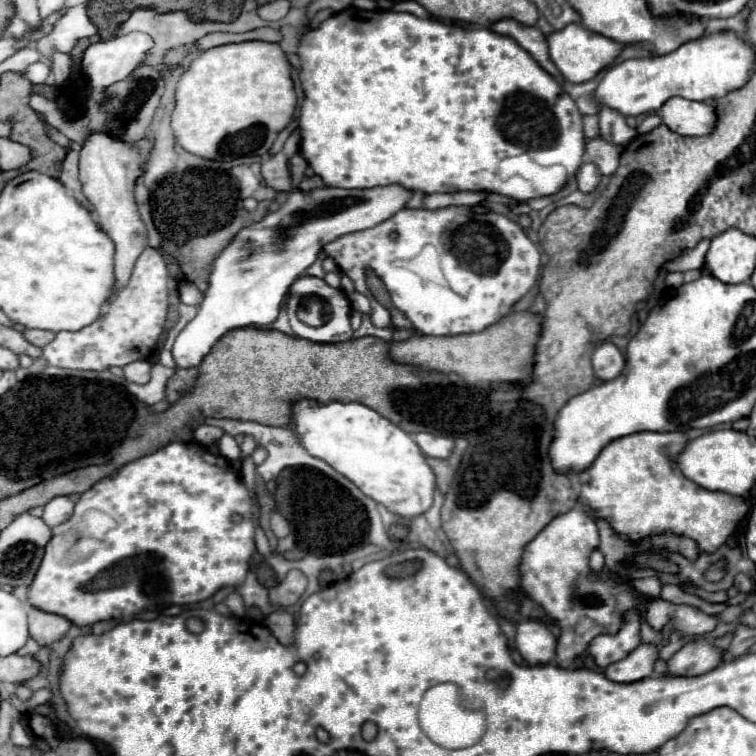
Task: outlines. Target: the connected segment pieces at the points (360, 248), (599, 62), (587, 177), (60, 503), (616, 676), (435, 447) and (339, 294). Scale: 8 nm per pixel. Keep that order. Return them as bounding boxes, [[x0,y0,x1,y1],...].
[[325,208,541,336],[547,24,623,84],[577,162,601,192],[43,496,73,528],[605,644,657,682],[415,432,455,458],[285,276,353,342]]

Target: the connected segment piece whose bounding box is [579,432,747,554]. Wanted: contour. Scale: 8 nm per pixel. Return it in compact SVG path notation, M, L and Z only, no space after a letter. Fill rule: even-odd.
M637 432L609 442L595 462L579 472L581 502L589 506L599 520L605 520L617 536L631 544L641 544L653 534L677 534L695 540L701 552L715 552L735 530L737 522L747 514L747 504L743 498L735 498L725 492L709 492L687 480L673 462L685 442L687 440L681 432Z

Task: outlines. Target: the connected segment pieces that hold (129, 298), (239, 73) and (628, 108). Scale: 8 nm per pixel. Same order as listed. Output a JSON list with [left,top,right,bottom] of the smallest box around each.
[[41,248,167,370],[171,40,295,160],[595,32,753,118]]

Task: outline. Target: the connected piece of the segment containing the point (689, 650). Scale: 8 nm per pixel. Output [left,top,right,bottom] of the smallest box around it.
[667,640,721,676]

